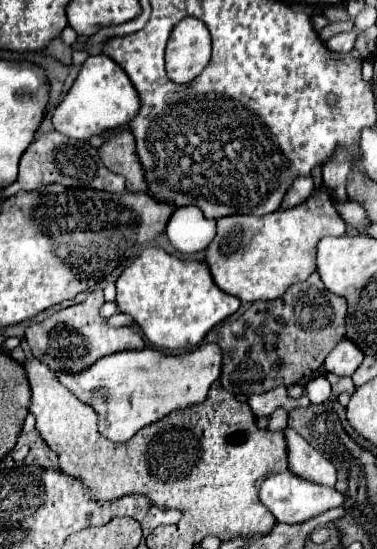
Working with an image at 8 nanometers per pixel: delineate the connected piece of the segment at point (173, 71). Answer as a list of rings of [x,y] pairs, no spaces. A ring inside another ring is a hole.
[[[197,17],[181,19],[171,31],[165,63],[167,75],[175,83],[193,81],[211,59],[209,29]]]

